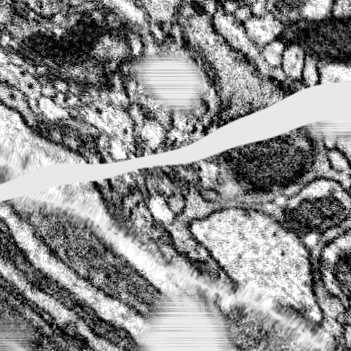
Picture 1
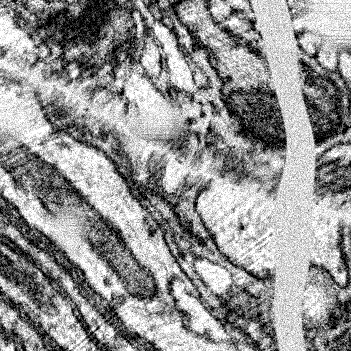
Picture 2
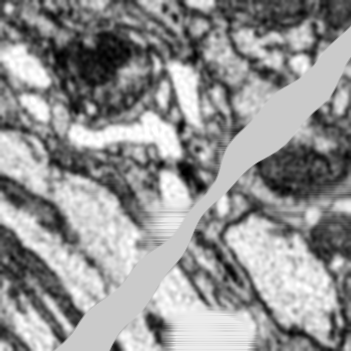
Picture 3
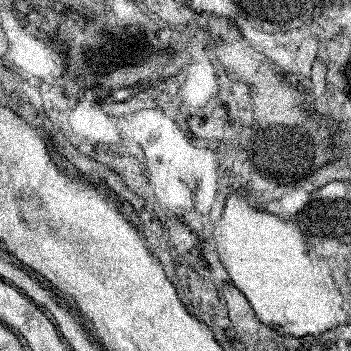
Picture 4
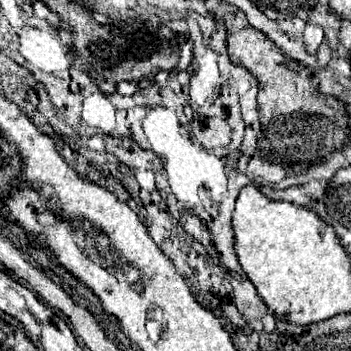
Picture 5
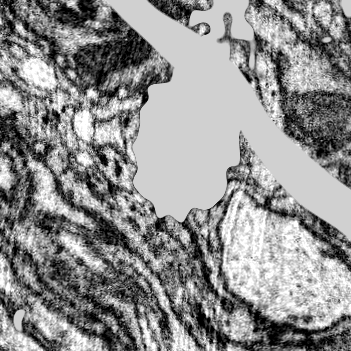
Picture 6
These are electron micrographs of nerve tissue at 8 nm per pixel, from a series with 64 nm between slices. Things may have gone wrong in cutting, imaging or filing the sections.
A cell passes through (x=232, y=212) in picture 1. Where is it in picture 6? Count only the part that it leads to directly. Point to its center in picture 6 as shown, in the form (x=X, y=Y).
(x=305, y=283)

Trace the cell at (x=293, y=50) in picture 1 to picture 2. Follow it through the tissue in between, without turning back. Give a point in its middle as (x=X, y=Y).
(x=328, y=55)

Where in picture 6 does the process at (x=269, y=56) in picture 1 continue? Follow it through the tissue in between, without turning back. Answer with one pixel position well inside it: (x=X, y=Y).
(x=323, y=12)

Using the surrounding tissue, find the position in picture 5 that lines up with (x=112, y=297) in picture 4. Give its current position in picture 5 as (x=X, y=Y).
(x=126, y=291)

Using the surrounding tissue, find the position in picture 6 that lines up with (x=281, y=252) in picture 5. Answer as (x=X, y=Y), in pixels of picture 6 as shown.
(x=266, y=266)

